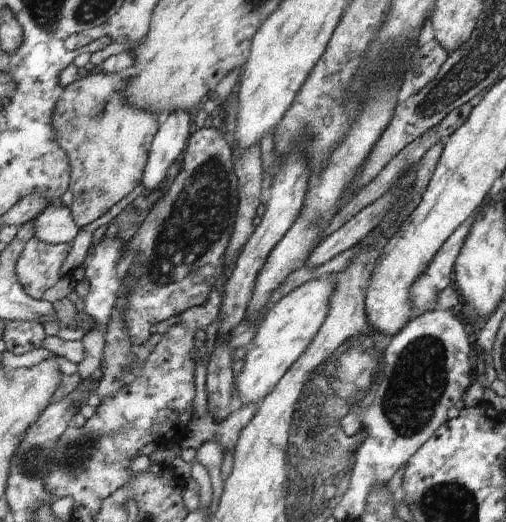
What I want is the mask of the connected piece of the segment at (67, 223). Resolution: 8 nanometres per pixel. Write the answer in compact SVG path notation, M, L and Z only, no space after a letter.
M57 202L49 204L33 221L34 237L47 244L70 244L80 228L75 225L70 209Z

